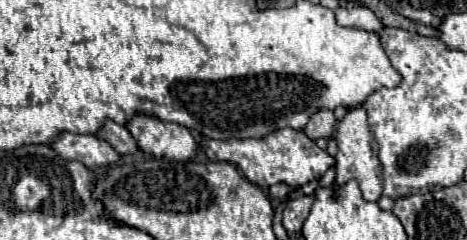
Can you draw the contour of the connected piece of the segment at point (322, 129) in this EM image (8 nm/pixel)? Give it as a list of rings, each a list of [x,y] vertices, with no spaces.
[[[316,111],[310,121],[304,127],[304,133],[310,139],[318,139],[318,137],[330,137],[336,125],[336,117],[332,111]]]

